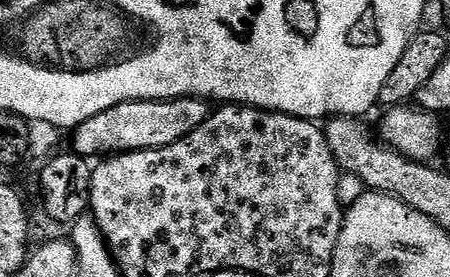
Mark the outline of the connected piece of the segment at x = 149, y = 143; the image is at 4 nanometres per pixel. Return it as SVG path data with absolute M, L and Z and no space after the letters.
M185 96L179 100L133 100L120 106L112 106L73 129L73 155L87 158L109 158L123 152L160 150L176 142L186 140L192 130L200 130L212 114L212 108L197 96Z

